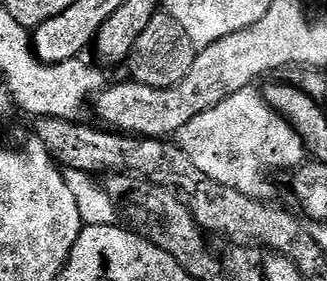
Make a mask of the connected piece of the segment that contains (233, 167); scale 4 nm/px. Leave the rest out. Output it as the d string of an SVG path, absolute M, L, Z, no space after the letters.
M251 87L240 91L224 99L224 103L204 111L204 115L196 115L192 123L184 123L184 127L180 127L176 143L184 151L184 155L188 155L188 159L192 159L192 163L196 163L196 167L200 167L204 175L208 175L208 179L216 179L216 183L224 183L224 187L232 187L249 197L266 199L270 193L270 181L266 176L277 169L297 170L307 160L308 152L298 132L256 90L257 88Z

